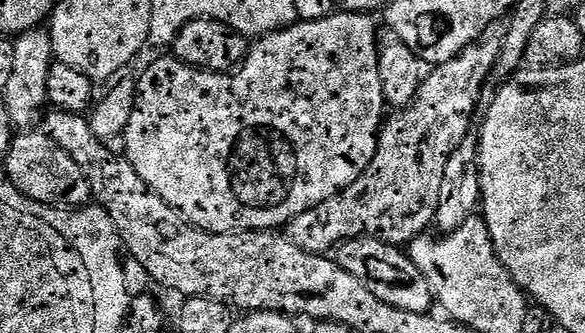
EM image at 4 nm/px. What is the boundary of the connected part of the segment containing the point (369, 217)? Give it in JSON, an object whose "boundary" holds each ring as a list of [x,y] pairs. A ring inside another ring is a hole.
{"boundary":[[[495,21],[474,44],[463,49],[454,59],[450,59],[450,63],[442,63],[433,68],[430,76],[421,83],[415,101],[403,111],[393,112],[384,121],[377,143],[377,153],[364,174],[336,197],[331,197],[326,203],[298,215],[287,225],[286,236],[294,243],[294,247],[302,247],[302,251],[324,255],[335,250],[343,241],[355,237],[373,237],[387,245],[404,247],[407,246],[407,241],[415,242],[415,237],[427,225],[431,226],[435,222],[447,159],[454,155],[460,145],[469,140],[468,132],[471,129],[473,132],[472,116],[475,115],[476,108],[477,113],[481,108],[480,92],[483,91],[488,76],[493,76],[507,29],[507,22]]]}

